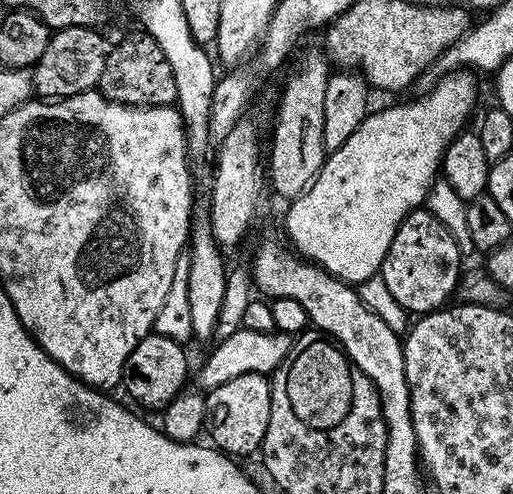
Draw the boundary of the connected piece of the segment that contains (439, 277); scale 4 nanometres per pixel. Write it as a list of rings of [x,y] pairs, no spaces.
[[[421,207],[402,219],[394,239],[390,239],[390,251],[386,251],[379,275],[404,310],[423,315],[441,308],[449,300],[448,292],[457,288],[462,276],[460,260],[458,243],[454,243],[454,235],[446,231],[443,220],[437,214],[435,217],[428,207]]]

